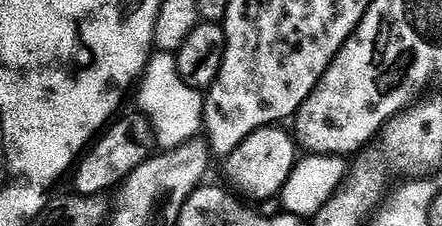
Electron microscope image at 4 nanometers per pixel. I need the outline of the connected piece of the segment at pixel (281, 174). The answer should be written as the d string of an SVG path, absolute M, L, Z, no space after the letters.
M281 126L260 128L257 132L252 132L230 156L224 157L225 176L230 180L228 183L242 197L253 201L269 200L272 196L277 198L282 195L284 186L299 161L298 145L294 137L283 129Z

